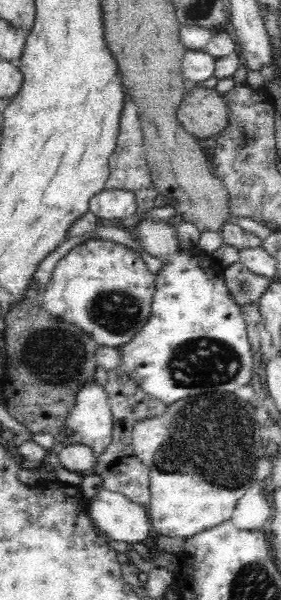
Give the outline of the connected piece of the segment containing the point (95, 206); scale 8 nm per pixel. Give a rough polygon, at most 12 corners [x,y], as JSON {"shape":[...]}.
{"shape":[[103,189],[90,200],[99,220],[121,221],[136,212],[135,195]]}

